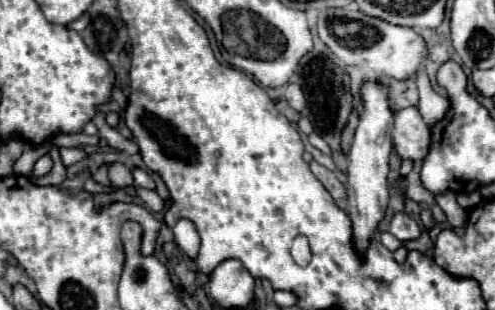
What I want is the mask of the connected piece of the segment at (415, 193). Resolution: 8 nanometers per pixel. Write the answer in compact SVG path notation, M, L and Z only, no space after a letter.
M414 162L414 170L406 176L408 180L408 192L406 196L410 200L416 200L416 202L424 202L424 204L434 204L434 196L422 186L418 174L420 174L420 168L422 168L422 162Z

